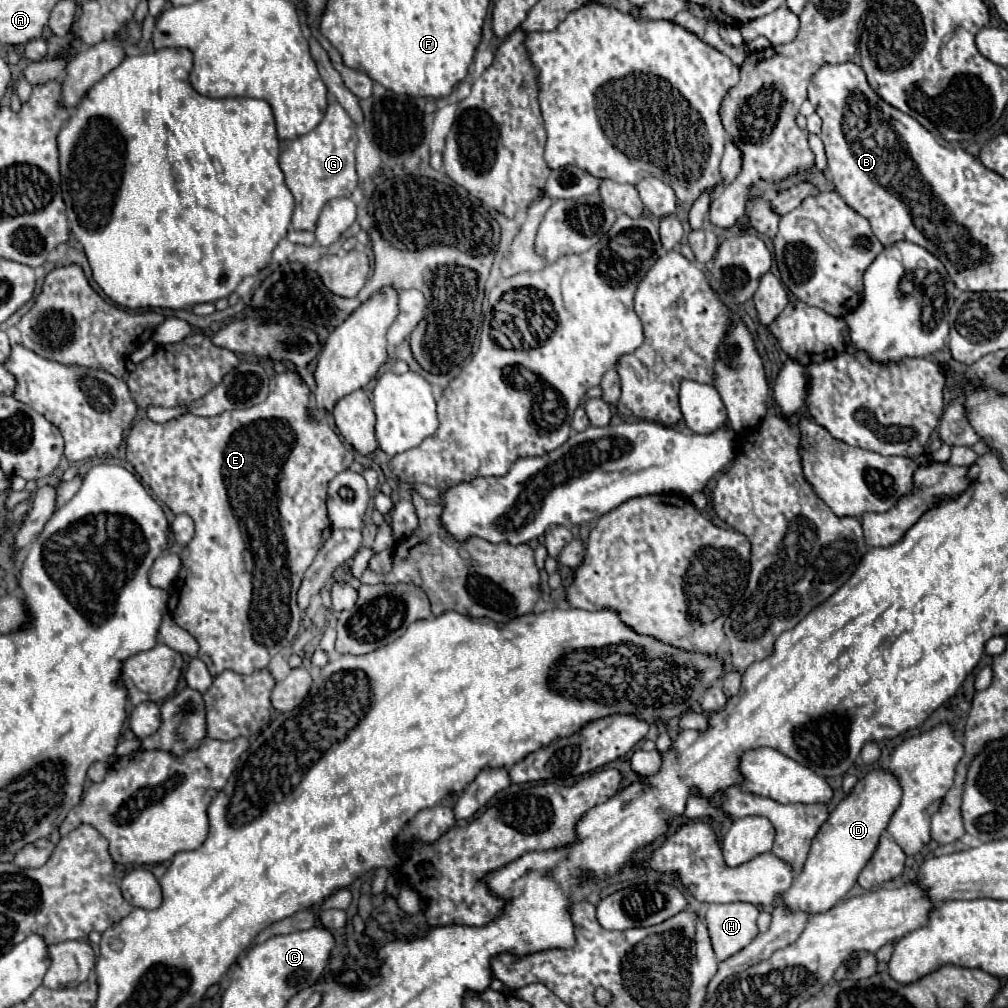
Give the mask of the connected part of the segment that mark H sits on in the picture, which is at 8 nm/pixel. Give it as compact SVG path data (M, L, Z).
M751 903L709 905L705 921L719 961L739 953L739 949L747 947L759 935L757 915L759 909Z

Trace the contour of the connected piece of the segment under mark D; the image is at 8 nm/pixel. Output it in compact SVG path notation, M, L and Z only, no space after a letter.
M873 769L859 779L815 835L803 871L795 875L793 885L783 895L785 905L795 911L823 913L841 901L875 853L879 837L887 829L887 821L891 821L891 813L895 813L901 795L903 789L899 789L899 781L885 769Z

